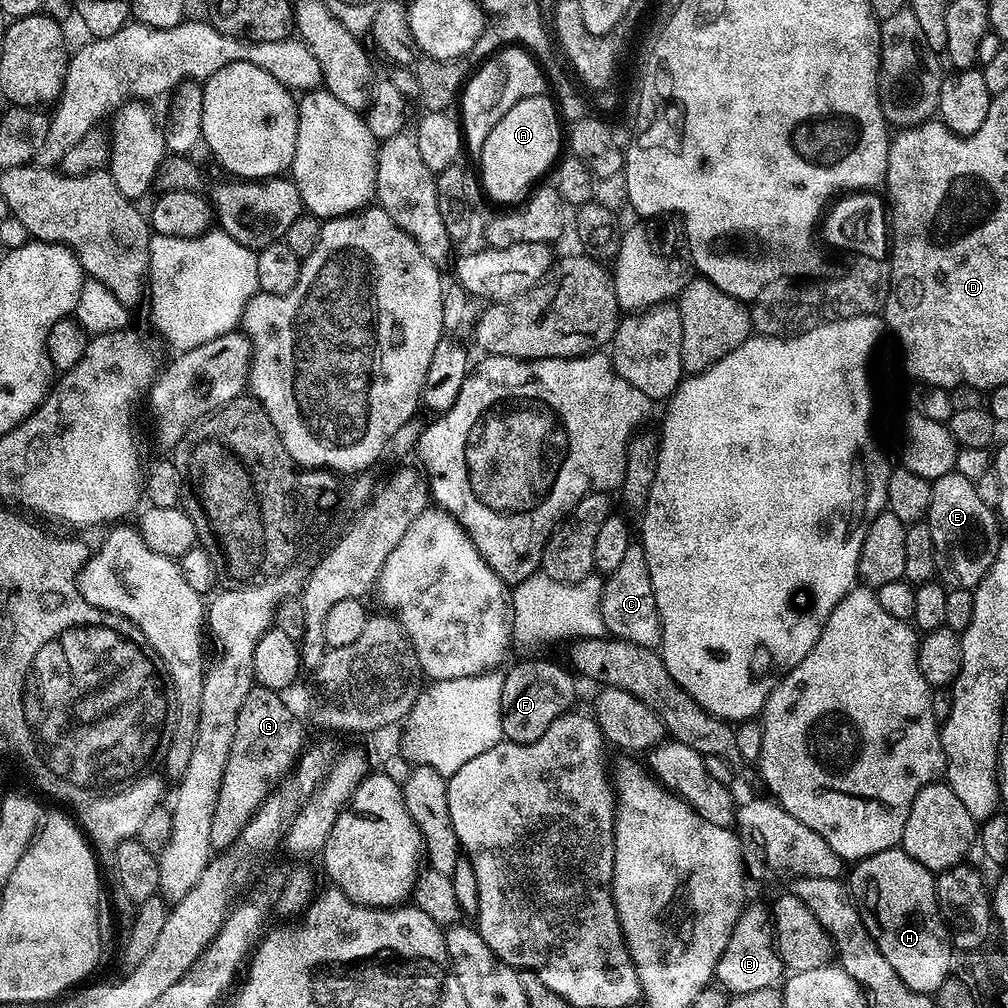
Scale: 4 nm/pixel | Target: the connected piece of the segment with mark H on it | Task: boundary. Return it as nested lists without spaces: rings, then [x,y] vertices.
[[[897,846],[870,854],[865,860],[855,861],[847,873],[846,883],[866,930],[872,932],[878,950],[882,950],[882,958],[894,966],[898,978],[902,978],[910,990],[935,994],[942,982],[950,978],[951,972],[948,971],[952,968],[954,957],[952,940],[948,936],[948,928],[944,925],[936,897],[936,876],[929,868],[922,866],[922,862],[914,862],[914,858],[910,858],[903,847]]]

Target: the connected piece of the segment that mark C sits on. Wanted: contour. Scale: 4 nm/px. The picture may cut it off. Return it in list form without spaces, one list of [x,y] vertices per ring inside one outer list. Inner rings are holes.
[[[629,543],[618,570],[611,572],[603,581],[601,614],[607,631],[615,639],[659,649],[660,615],[658,606],[654,602],[654,586],[650,586],[650,566],[646,566],[643,544]]]

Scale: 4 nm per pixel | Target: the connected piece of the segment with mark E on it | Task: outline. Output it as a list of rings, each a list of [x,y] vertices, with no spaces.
[[[955,470],[932,481],[926,523],[934,542],[937,569],[945,572],[957,588],[977,588],[990,566],[994,566],[994,554],[998,554],[1002,529],[994,509],[978,498],[974,481],[962,478],[962,474]]]

